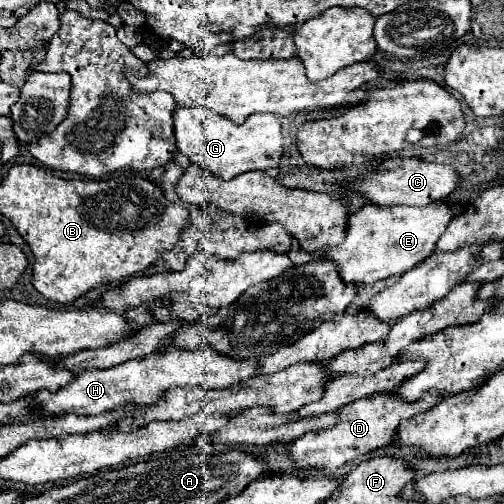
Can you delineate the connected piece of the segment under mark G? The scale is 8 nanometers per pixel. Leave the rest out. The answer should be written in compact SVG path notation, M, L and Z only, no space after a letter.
M180 107L174 111L174 135L180 153L222 179L232 179L246 171L278 167L284 155L282 119L274 113L252 115L242 125L236 125L204 107Z

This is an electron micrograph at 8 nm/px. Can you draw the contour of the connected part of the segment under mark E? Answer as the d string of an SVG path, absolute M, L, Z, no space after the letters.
M436 201L428 207L362 205L350 213L344 241L316 255L334 261L346 285L370 285L392 275L402 275L424 261L424 257L430 257L452 217L454 213L446 201Z

